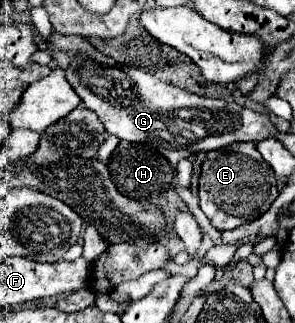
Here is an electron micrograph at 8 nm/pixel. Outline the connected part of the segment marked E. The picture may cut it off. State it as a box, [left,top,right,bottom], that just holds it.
[199,143,279,231]

